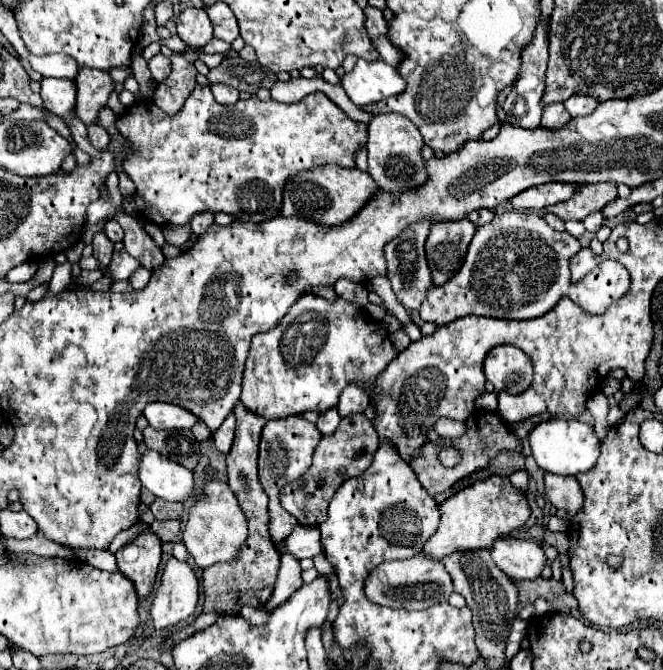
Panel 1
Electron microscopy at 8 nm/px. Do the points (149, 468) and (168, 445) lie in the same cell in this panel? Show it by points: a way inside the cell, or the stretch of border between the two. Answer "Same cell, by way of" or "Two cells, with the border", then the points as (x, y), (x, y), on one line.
Two cells, with the border (148, 449), (153, 449), (163, 456), (169, 456), (172, 461), (193, 470)

